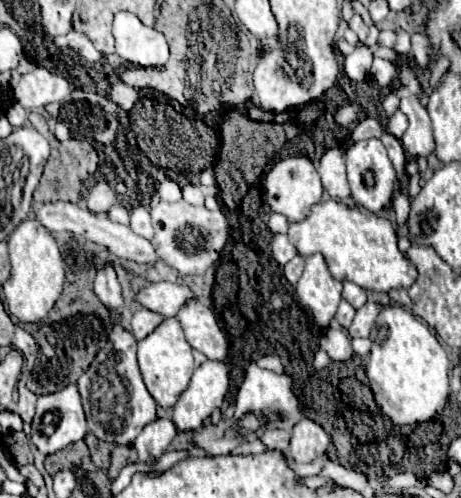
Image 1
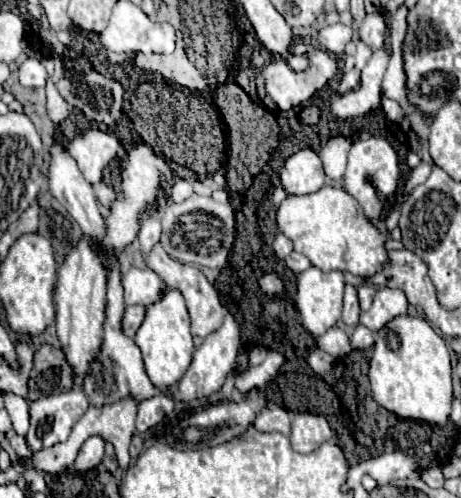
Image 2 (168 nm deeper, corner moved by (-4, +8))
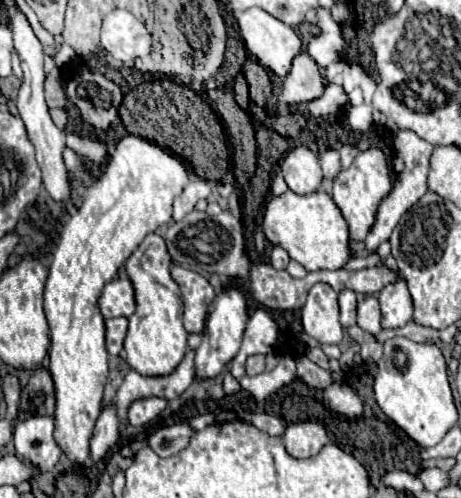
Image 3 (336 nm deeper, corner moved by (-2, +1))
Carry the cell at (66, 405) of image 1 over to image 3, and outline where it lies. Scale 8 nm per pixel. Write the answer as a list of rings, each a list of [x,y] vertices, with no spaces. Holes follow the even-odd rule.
[[[31,417],[15,425],[17,457],[47,473],[61,457],[61,449],[53,439],[53,417]]]

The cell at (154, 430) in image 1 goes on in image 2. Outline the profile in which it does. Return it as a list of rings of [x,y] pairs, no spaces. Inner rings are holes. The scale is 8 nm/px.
[[[157,392],[153,398],[139,404],[137,432],[147,432],[149,428],[157,426],[171,412],[173,412],[173,398],[163,392]]]

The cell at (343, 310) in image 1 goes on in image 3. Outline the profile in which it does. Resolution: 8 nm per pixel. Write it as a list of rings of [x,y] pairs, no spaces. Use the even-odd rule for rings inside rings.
[[[343,289],[339,293],[339,307],[341,307],[341,325],[343,327],[355,325],[355,319],[357,319],[357,295],[355,295],[355,291]]]

